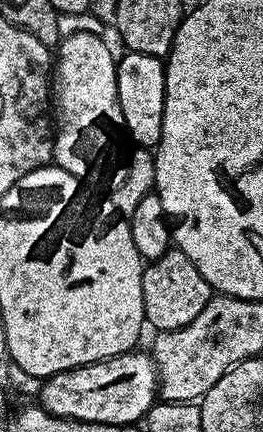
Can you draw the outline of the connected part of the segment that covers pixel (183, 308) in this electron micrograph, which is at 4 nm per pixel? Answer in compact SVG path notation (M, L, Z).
M178 248L166 250L155 262L147 262L143 267L141 280L141 296L143 297L143 316L152 331L176 330L185 328L185 324L193 324L201 313L201 308L209 304L213 291L205 276L197 272L193 260L185 256Z

